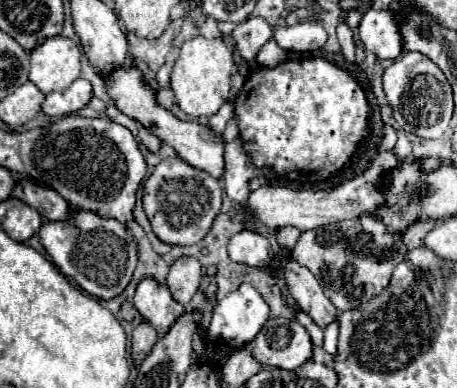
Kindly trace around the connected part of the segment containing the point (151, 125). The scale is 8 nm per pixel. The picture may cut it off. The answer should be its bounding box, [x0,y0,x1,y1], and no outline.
[105,68,225,178]

